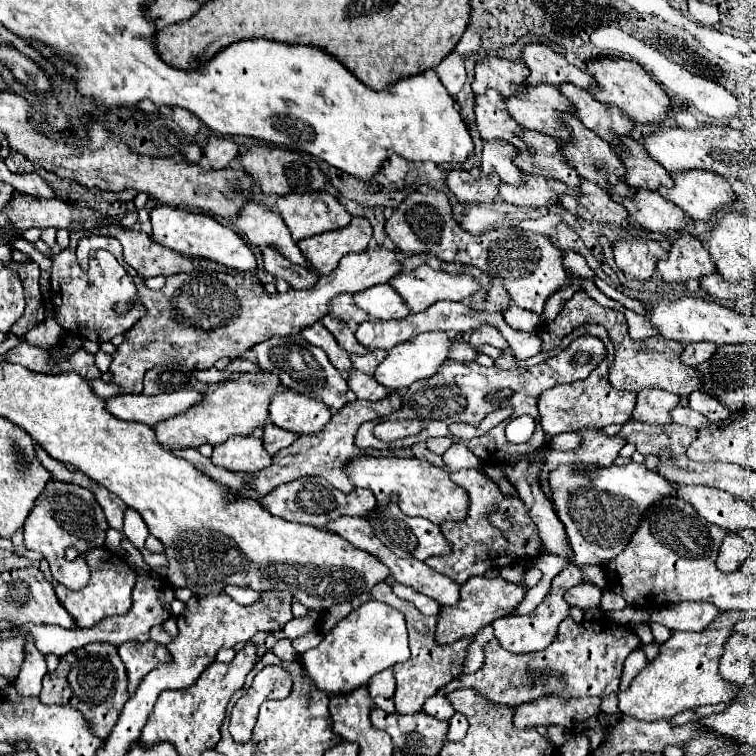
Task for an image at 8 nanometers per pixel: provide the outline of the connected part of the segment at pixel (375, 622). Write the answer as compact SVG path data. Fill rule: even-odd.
M368 601L354 609L346 619L342 619L318 647L302 653L300 661L308 677L314 681L316 689L332 697L366 687L372 675L384 671L386 667L402 663L408 657L410 649L404 615L394 607L388 607L386 603Z

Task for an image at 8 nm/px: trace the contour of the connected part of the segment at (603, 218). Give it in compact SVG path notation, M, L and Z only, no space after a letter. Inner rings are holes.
M580 177L580 187L578 187L578 199L572 195L562 195L560 203L564 209L572 211L574 215L588 219L588 221L600 221L600 223L616 223L616 225L626 225L628 223L628 213L626 209L612 201L610 195L606 195L598 185L592 181Z

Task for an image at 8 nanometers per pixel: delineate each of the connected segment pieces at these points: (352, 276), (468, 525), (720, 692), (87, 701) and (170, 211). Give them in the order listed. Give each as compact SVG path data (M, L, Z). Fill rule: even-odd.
M90 235L80 239L76 257L82 269L88 265L88 249L108 249L134 279L140 300L148 309L148 315L126 333L122 345L112 353L112 383L116 383L122 393L142 393L144 373L156 365L176 359L176 363L194 371L210 369L218 359L240 357L252 345L274 335L296 335L306 325L320 321L320 317L330 311L328 303L332 297L386 283L402 269L398 249L376 245L342 257L338 269L330 275L322 275L312 289L290 289L286 293L268 295L266 291L254 291L250 275L228 275L210 269L196 269L192 273L170 275L166 279L166 287L152 291L144 284L145 280L124 261L122 245L114 237Z
M472 469L474 475L470 475L470 471L460 471L458 473L458 485L462 489L466 489L468 499L470 499L470 511L466 515L466 519L462 519L462 523L458 521L446 521L440 525L442 533L446 539L450 539L454 551L452 555L444 555L444 557L430 557L426 561L428 567L432 567L434 571L450 577L452 581L456 581L458 585L464 585L468 577L472 575L484 575L488 569L496 567L506 567L506 565L516 565L516 559L536 559L544 553L550 553L538 535L538 527L532 521L524 501L518 495L506 497L500 493L498 485L490 479L486 479L486 475L478 469ZM490 505L498 505L512 521L512 529L508 531L498 531L494 529L488 521L486 521L486 509L490 509Z
M725 611L702 633L672 631L672 637L660 647L658 657L648 661L626 691L618 693L620 711L640 721L656 721L664 717L670 719L680 711L700 705L730 703L736 697L736 687L720 677L718 661L722 657L722 645L728 641L734 623L746 617L750 617L746 611Z
M90 643L60 659L54 673L46 673L42 681L40 701L44 703L70 703L86 715L94 735L108 737L114 729L124 703L130 699L126 691L126 669L118 657L118 649L106 643Z
M160 205L150 211L150 221L152 221L152 239L158 245L164 245L176 253L182 253L186 257L206 257L212 259L224 267L238 269L242 273L254 271L256 269L256 257L246 245L246 241L232 231L230 227L220 225L214 217L188 211L188 209L178 209L178 207L168 207Z

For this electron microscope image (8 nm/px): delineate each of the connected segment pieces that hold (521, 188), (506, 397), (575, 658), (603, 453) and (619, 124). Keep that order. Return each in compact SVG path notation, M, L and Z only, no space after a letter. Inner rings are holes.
M522 173L524 181L522 185L508 185L508 183L500 183L500 197L506 203L514 203L514 205L522 205L522 207L542 207L542 205L552 205L558 201L558 195L562 193L570 193L574 195L574 187L564 185L562 181L554 179L554 177L540 177L540 175L532 175L532 173Z
M578 337L570 343L570 347L566 347L562 353L558 353L556 357L550 357L544 363L538 363L534 367L528 369L498 369L498 367L482 367L476 361L454 361L454 359L446 359L438 371L434 373L434 377L422 379L422 381L414 381L414 385L410 385L402 397L402 409L394 411L392 415L382 418L387 419L418 419L422 423L422 431L418 435L410 435L398 441L380 441L374 437L374 427L380 423L380 419L368 421L364 423L358 433L356 433L356 445L358 447L374 447L374 449L392 449L392 447L410 447L418 441L426 441L430 437L452 437L448 431L448 425L464 421L470 425L476 425L484 419L486 413L490 413L496 407L514 407L514 415L512 417L520 417L520 415L530 415L534 419L538 419L538 395L558 383L572 383L578 379L586 379L596 365L602 361L602 357L606 355L606 347L602 345L602 341L598 337ZM578 353L586 353L590 355L590 359L586 363L574 363Z
M566 617L558 625L558 633L554 641L536 653L514 655L500 647L496 639L492 639L486 647L486 661L472 677L458 677L440 693L450 693L456 687L474 687L482 695L490 697L490 701L498 705L516 707L526 701L534 701L542 695L556 695L564 699L572 697L606 697L616 693L620 687L620 677L624 669L624 659L642 647L638 635L616 621L610 619L592 619L586 623L574 623L572 617Z
M596 427L580 429L578 435L582 437L582 443L576 449L572 451L550 449L544 453L546 465L540 473L540 483L542 483L542 491L548 497L550 497L550 489L548 489L548 471L550 469L556 469L560 463L582 463L582 465L604 465L606 467L614 463L620 449L626 445L622 437L606 435Z
M562 83L558 89L574 105L572 115L578 117L588 129L596 131L602 139L606 139L614 145L614 143L618 143L620 135L630 133L632 121L626 119L618 107L600 103L586 89L580 89L570 83L566 83L566 85Z

